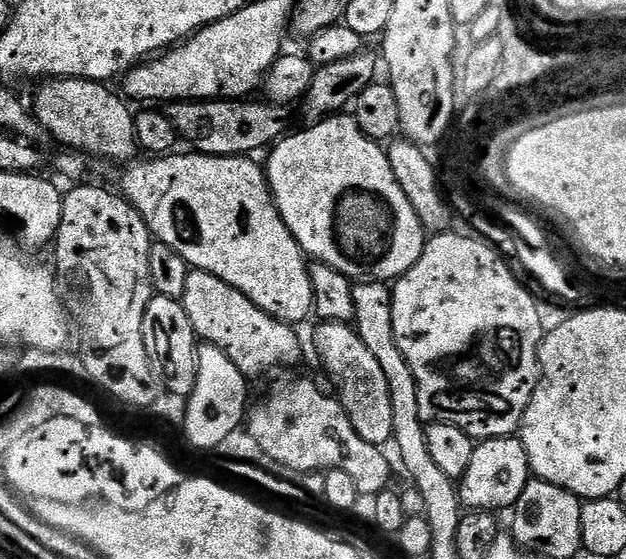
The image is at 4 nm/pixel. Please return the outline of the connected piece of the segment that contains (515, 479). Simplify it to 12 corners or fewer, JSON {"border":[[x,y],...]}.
{"border":[[519,439],[476,444],[465,509],[511,509],[530,479]]}

